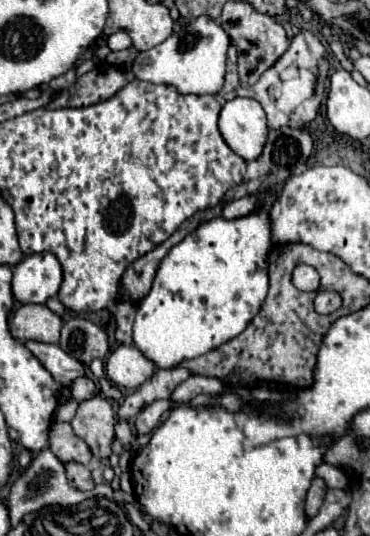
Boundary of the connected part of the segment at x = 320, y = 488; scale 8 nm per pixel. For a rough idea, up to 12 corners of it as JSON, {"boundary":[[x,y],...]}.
{"boundary":[[316,478],[306,498],[306,518],[318,514],[324,502],[326,482]]}

